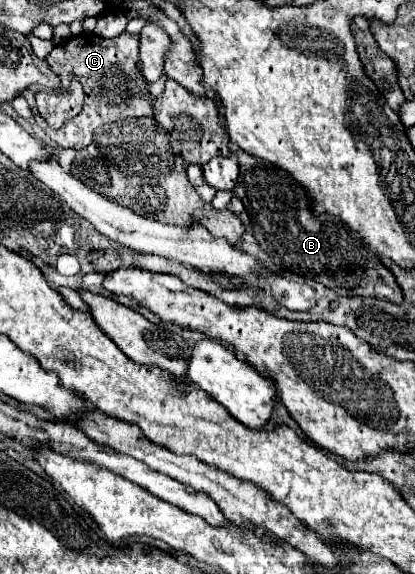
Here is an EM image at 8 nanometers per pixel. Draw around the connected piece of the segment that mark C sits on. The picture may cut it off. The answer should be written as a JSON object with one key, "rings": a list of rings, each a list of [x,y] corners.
{"rings":[[[84,32],[80,36],[68,38],[60,46],[54,46],[54,50],[46,56],[46,62],[54,72],[58,72],[60,78],[66,78],[68,74],[76,74],[86,92],[82,112],[76,118],[72,118],[70,122],[66,122],[60,130],[52,130],[40,116],[36,107],[36,93],[47,89],[43,89],[42,85],[34,84],[21,94],[26,99],[35,122],[60,148],[82,150],[90,144],[90,140],[94,140],[94,130],[98,126],[104,126],[108,122],[126,120],[126,118],[152,116],[152,96],[148,96],[148,92],[146,92],[148,84],[140,78],[140,70],[136,70],[138,40],[140,40],[140,36],[130,34],[130,32],[124,32],[112,40]]]}

